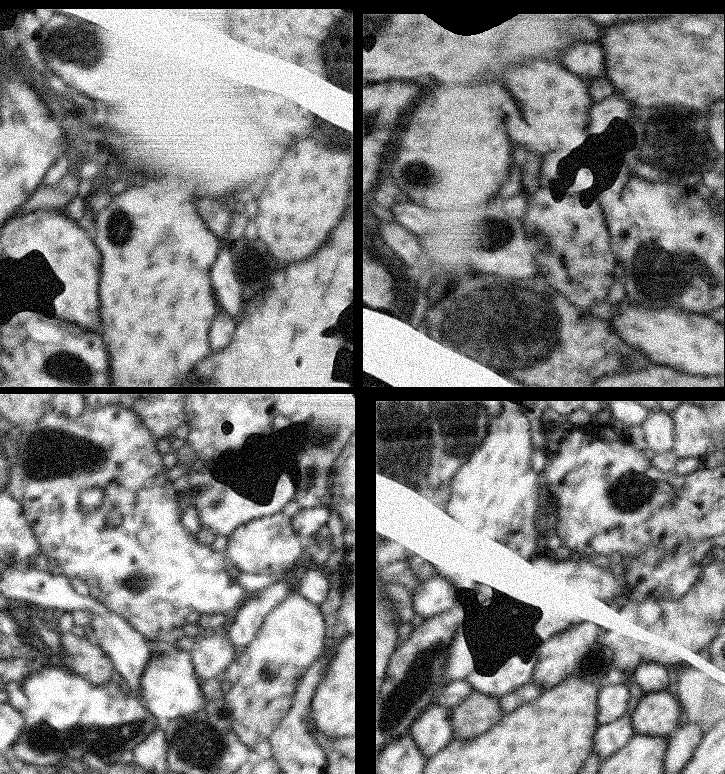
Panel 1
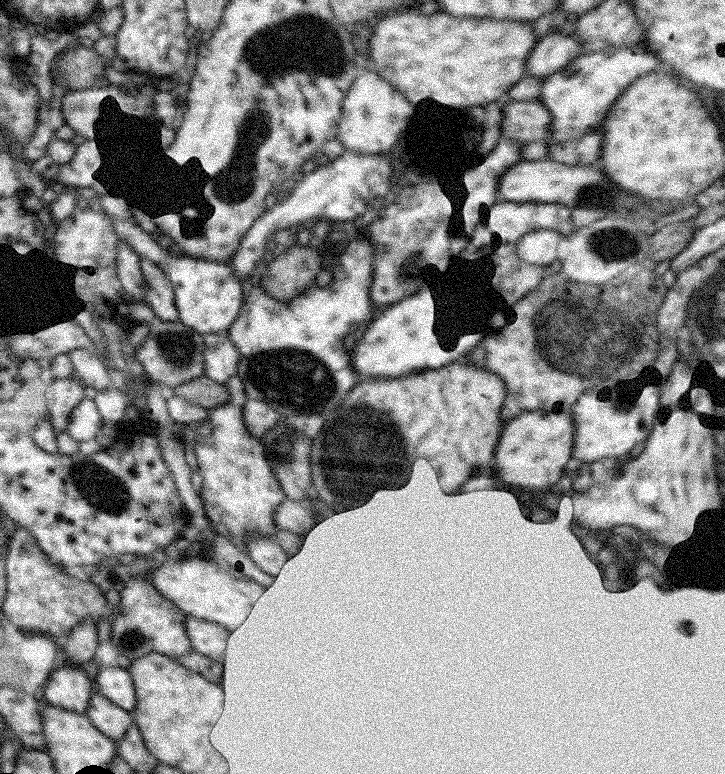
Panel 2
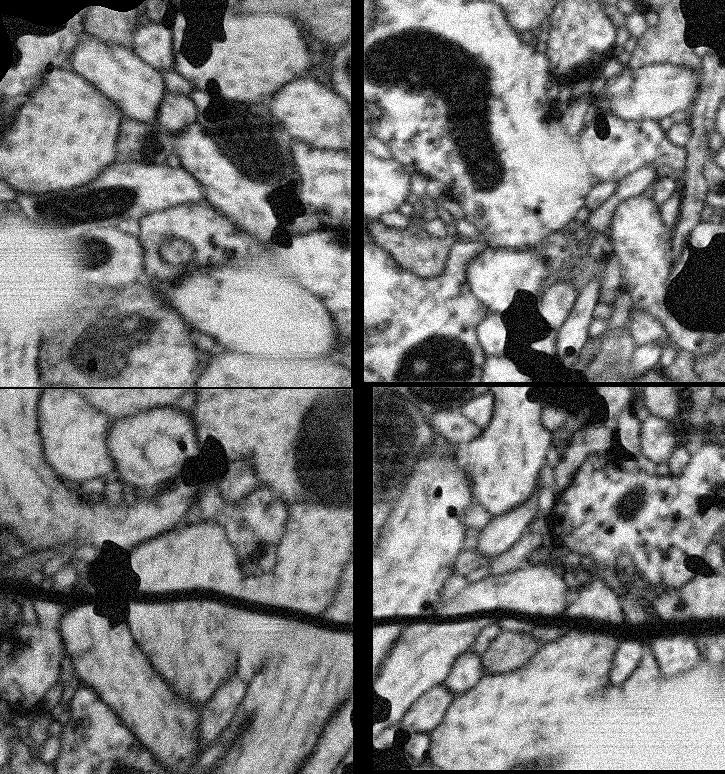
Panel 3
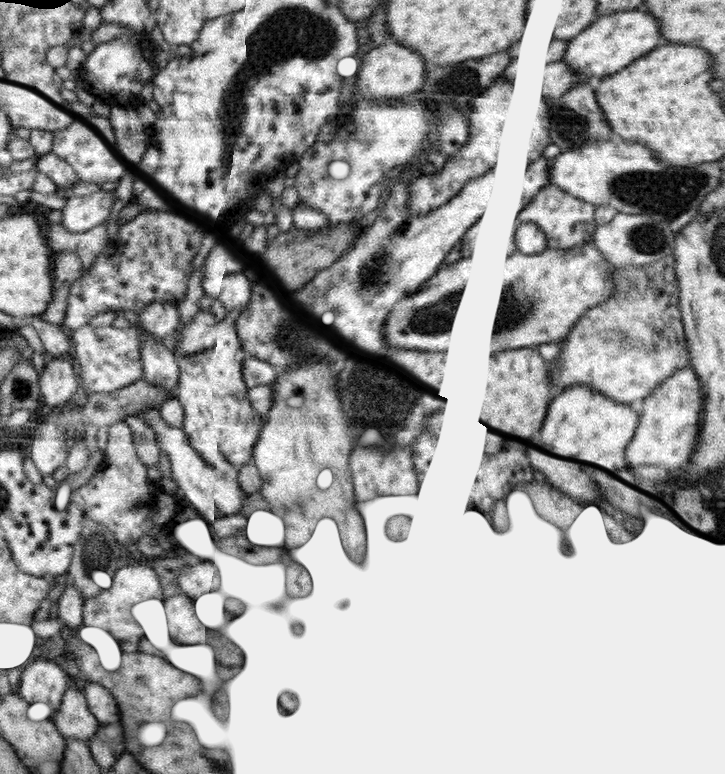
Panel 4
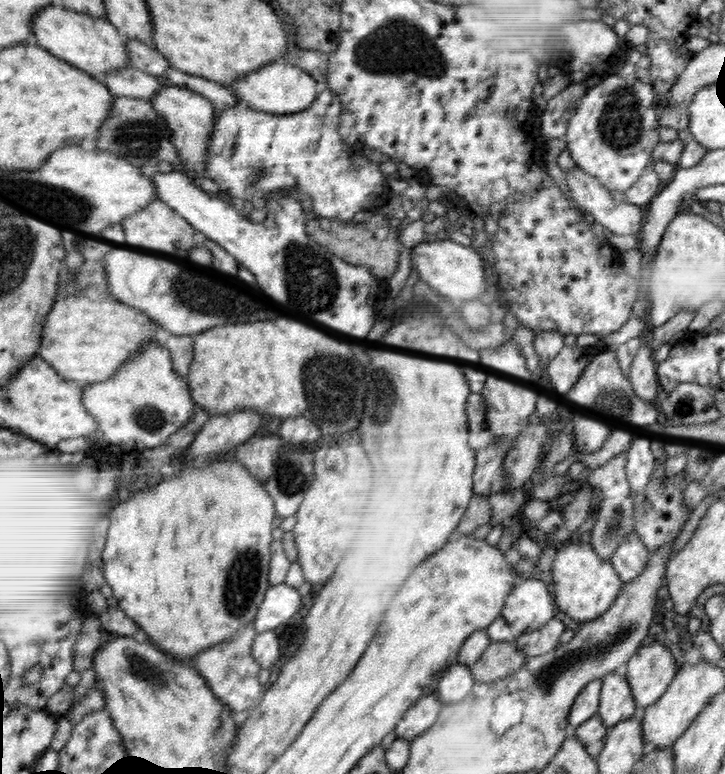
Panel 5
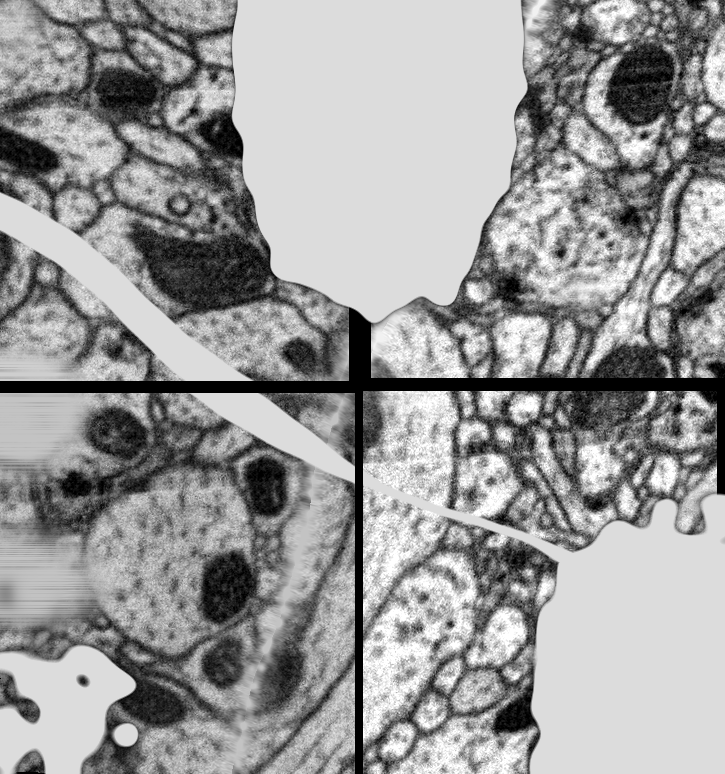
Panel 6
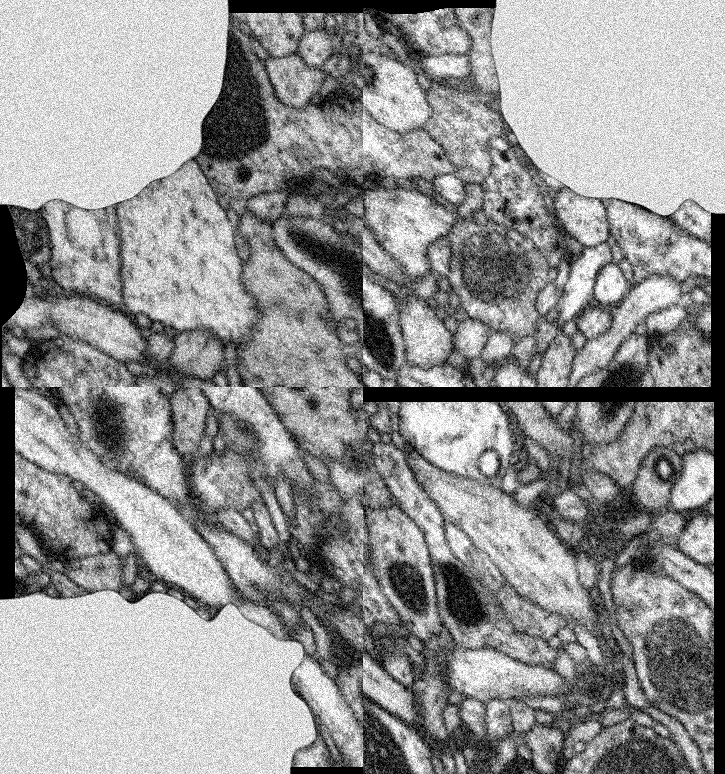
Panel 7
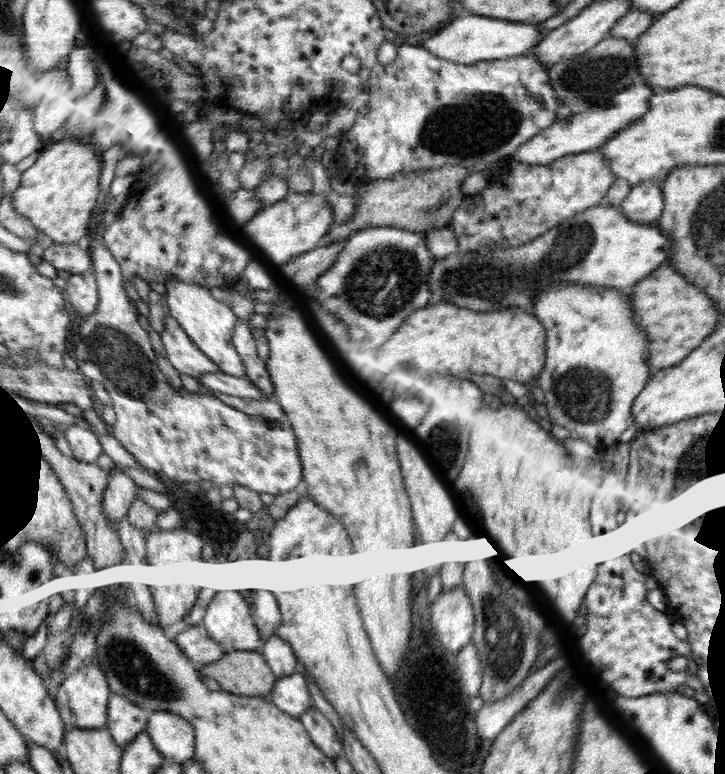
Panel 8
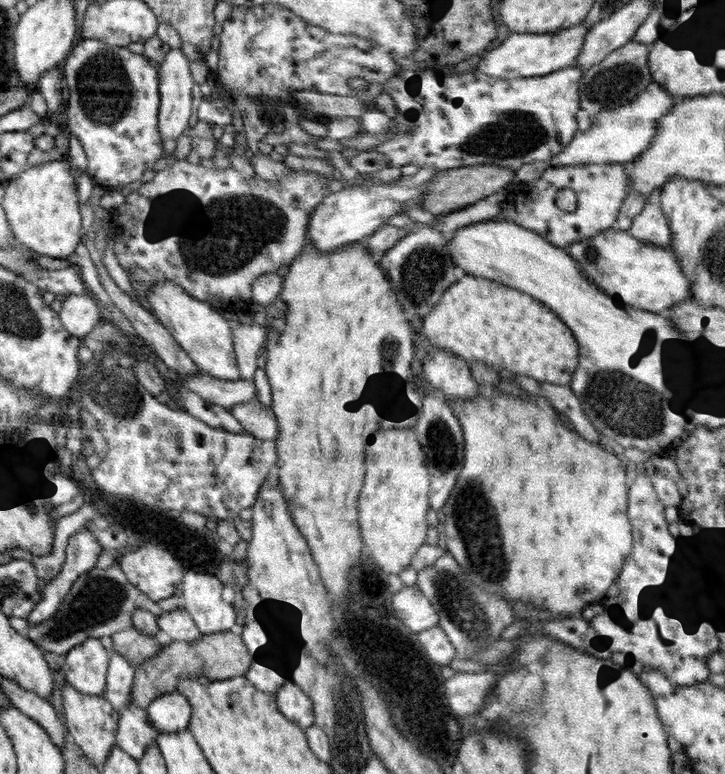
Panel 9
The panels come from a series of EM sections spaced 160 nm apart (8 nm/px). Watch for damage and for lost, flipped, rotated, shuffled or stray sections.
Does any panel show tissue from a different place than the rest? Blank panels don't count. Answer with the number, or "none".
7

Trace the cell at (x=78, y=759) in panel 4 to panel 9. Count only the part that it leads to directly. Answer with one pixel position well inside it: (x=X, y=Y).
(x=92, y=722)

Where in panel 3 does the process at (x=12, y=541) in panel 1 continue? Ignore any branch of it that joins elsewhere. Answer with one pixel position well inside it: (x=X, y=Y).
(x=315, y=117)

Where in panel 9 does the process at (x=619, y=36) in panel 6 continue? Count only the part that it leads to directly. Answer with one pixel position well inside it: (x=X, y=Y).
(x=119, y=22)

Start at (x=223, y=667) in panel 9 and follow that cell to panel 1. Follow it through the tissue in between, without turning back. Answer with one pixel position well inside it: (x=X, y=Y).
(x=476, y=715)

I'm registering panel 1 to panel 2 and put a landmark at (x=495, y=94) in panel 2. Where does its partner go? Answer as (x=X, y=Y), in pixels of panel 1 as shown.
(x=616, y=83)

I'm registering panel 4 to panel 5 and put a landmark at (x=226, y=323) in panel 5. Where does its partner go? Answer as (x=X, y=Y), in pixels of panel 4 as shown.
(x=524, y=341)

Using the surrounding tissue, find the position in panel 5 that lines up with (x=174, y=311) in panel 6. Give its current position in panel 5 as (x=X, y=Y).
(x=182, y=324)

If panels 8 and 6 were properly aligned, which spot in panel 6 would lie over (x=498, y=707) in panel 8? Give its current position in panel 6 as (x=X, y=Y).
(x=232, y=697)

